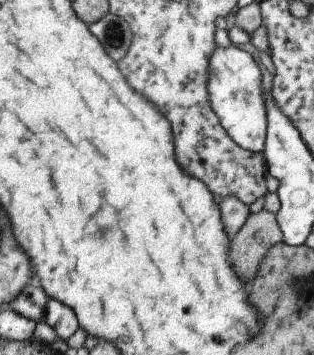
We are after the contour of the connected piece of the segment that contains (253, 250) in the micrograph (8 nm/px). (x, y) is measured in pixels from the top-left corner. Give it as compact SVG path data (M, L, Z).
M262 209L258 213L248 213L246 223L236 231L231 241L230 265L234 265L238 277L246 277L250 282L258 273L268 249L283 241L283 233L276 215Z

